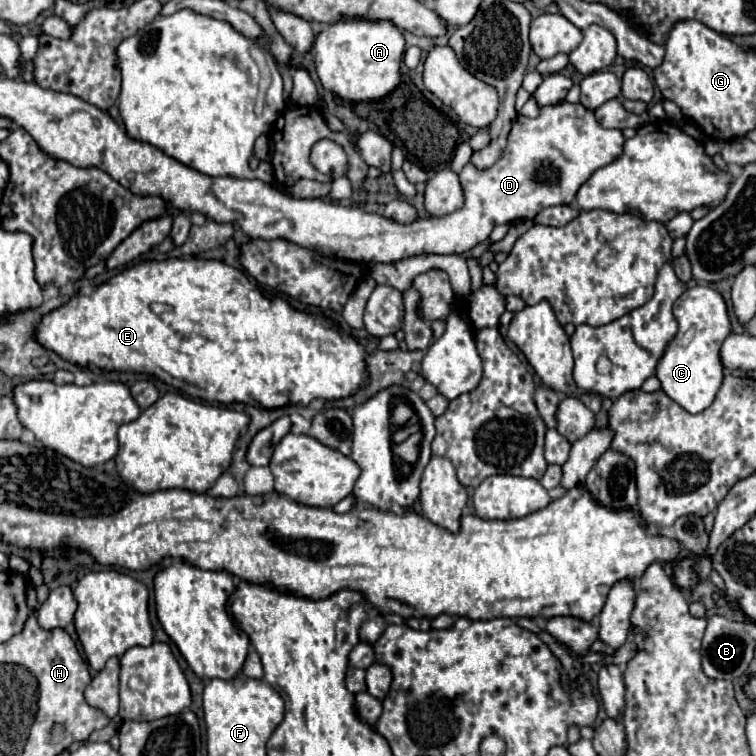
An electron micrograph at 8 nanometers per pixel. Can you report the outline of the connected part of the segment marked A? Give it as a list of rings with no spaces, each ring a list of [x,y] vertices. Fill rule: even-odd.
[[[336,22],[322,30],[314,40],[316,74],[322,86],[348,102],[378,102],[400,86],[400,62],[404,36],[390,22]]]

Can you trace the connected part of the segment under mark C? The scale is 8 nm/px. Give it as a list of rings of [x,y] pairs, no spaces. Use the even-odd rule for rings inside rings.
[[[694,286],[688,288],[674,302],[674,316],[680,324],[678,334],[666,346],[662,358],[656,366],[656,378],[660,380],[662,392],[678,402],[686,412],[700,414],[706,410],[722,384],[722,362],[720,362],[720,346],[724,338],[730,334],[730,318],[722,296],[710,286]]]

